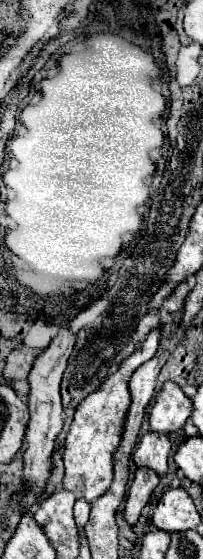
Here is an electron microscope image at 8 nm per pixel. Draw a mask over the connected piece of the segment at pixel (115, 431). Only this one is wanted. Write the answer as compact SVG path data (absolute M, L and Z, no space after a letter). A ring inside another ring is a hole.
M154 329L146 341L142 343L142 349L134 355L130 355L122 367L118 369L116 375L110 375L106 383L100 385L94 393L90 393L74 413L72 427L66 435L66 445L64 445L64 489L74 493L76 499L86 499L88 503L96 501L110 485L112 481L112 453L116 451L116 445L120 443L120 431L124 429L124 417L130 405L130 389L128 381L132 373L146 363L148 359L154 357L160 341L160 331Z

